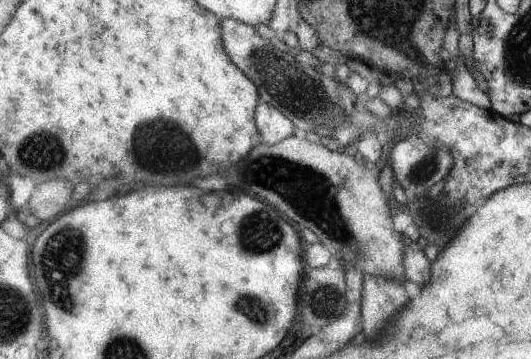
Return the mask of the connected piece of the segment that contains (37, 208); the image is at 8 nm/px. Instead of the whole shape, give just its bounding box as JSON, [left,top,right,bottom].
[27,180,73,220]

